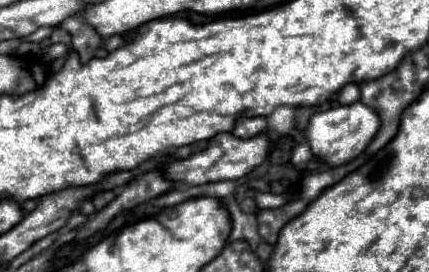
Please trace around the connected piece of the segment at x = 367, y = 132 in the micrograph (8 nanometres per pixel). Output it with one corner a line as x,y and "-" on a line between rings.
354,102
348,106
330,108
326,112
316,112
310,118
310,124
306,128
306,142
312,148
312,154
318,162
328,166
340,166
364,152
364,148
370,144
370,140
376,136
382,120
378,112
362,102

